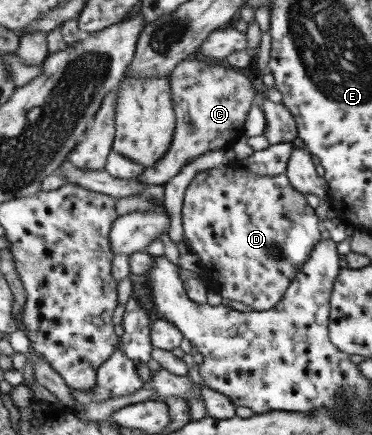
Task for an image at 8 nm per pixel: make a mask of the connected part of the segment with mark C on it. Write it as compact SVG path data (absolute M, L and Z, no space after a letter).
M190 58L179 64L169 76L172 87L173 102L176 105L176 136L170 151L155 165L145 169L139 180L151 185L165 185L177 176L189 158L208 154L209 151L220 151L227 148L232 151L239 138L245 135L244 127L252 111L256 91L248 76L225 63L217 64L204 58Z

